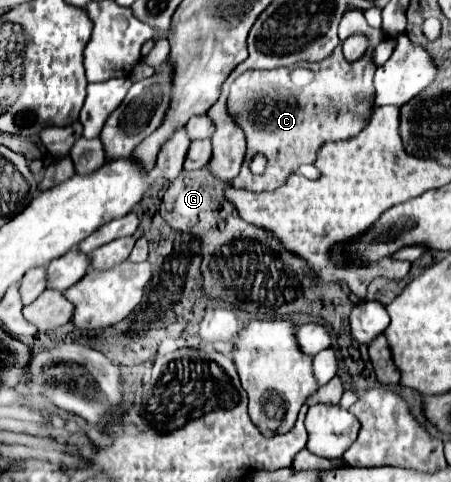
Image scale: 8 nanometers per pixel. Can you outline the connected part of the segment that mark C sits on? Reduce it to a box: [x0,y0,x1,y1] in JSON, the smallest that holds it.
[229,45,375,191]

